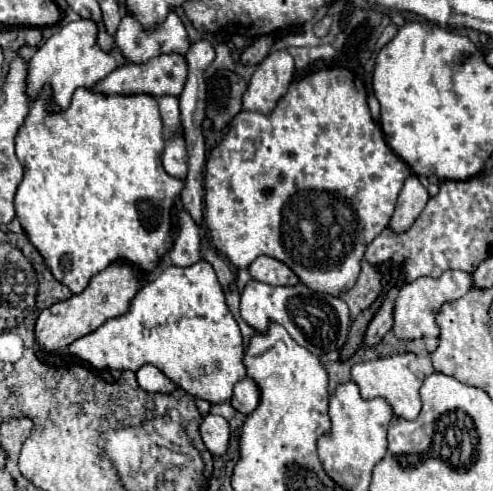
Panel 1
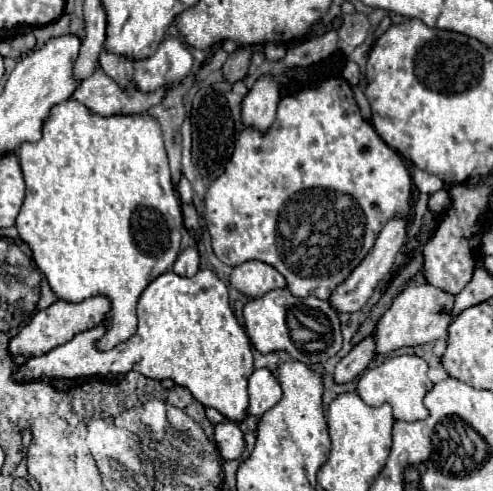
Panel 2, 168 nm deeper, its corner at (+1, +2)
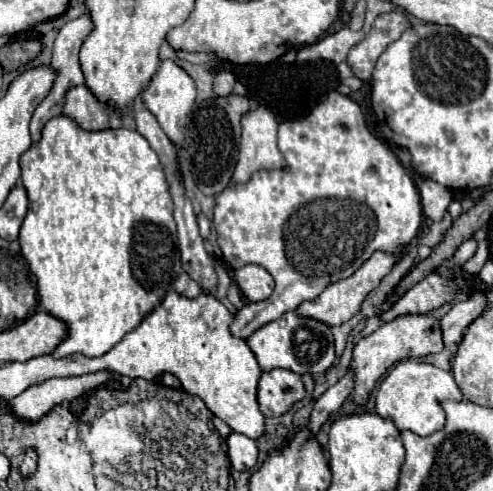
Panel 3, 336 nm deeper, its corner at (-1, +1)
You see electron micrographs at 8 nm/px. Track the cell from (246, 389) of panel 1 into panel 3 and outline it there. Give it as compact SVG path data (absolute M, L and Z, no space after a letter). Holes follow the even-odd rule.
M288 369L264 371L258 383L258 405L264 417L278 417L304 397L300 375Z

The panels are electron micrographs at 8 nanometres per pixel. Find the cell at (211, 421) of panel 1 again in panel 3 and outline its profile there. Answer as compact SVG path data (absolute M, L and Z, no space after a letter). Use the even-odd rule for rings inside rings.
M232 431L226 437L226 445L228 445L228 457L230 457L230 463L232 463L232 469L244 471L244 469L250 469L250 467L256 465L258 447L256 447L254 439Z

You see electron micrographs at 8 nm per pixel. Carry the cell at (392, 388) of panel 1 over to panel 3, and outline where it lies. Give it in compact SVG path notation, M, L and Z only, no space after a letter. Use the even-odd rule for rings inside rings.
M404 359L396 363L380 381L374 403L376 403L376 413L390 417L400 431L408 429L416 435L426 437L444 425L444 411L440 403L446 399L462 399L462 393L454 383L450 371L442 371L430 363Z

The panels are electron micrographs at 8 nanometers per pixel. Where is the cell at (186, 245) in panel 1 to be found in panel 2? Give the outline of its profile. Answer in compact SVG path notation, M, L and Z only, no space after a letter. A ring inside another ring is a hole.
M186 248L186 250L176 258L172 270L174 270L174 274L178 274L178 276L190 278L190 276L194 276L194 274L198 272L198 268L200 268L200 256L198 256L198 250Z

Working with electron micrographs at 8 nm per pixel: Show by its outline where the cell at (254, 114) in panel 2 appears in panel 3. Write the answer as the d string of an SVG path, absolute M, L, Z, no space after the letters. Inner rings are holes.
M258 105L242 117L240 159L234 169L234 181L244 183L258 169L284 167L284 157L276 147L278 121L266 105Z

